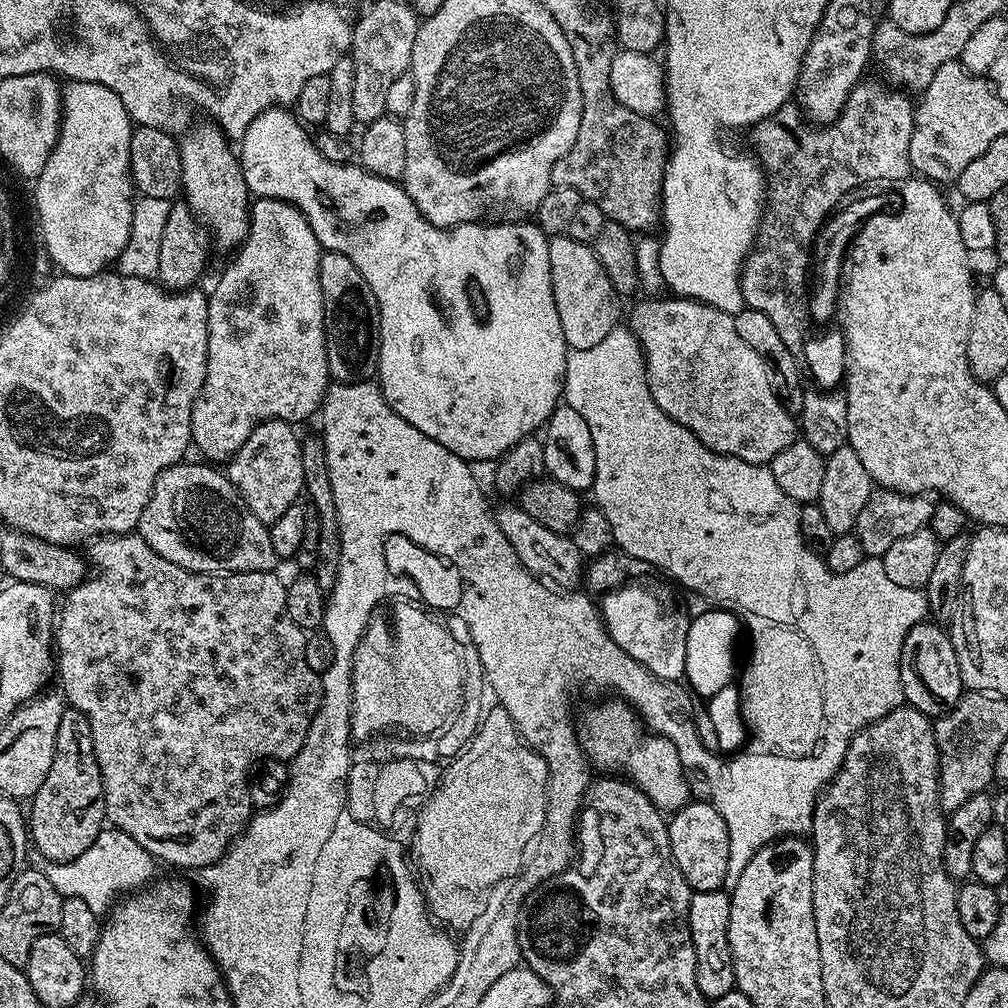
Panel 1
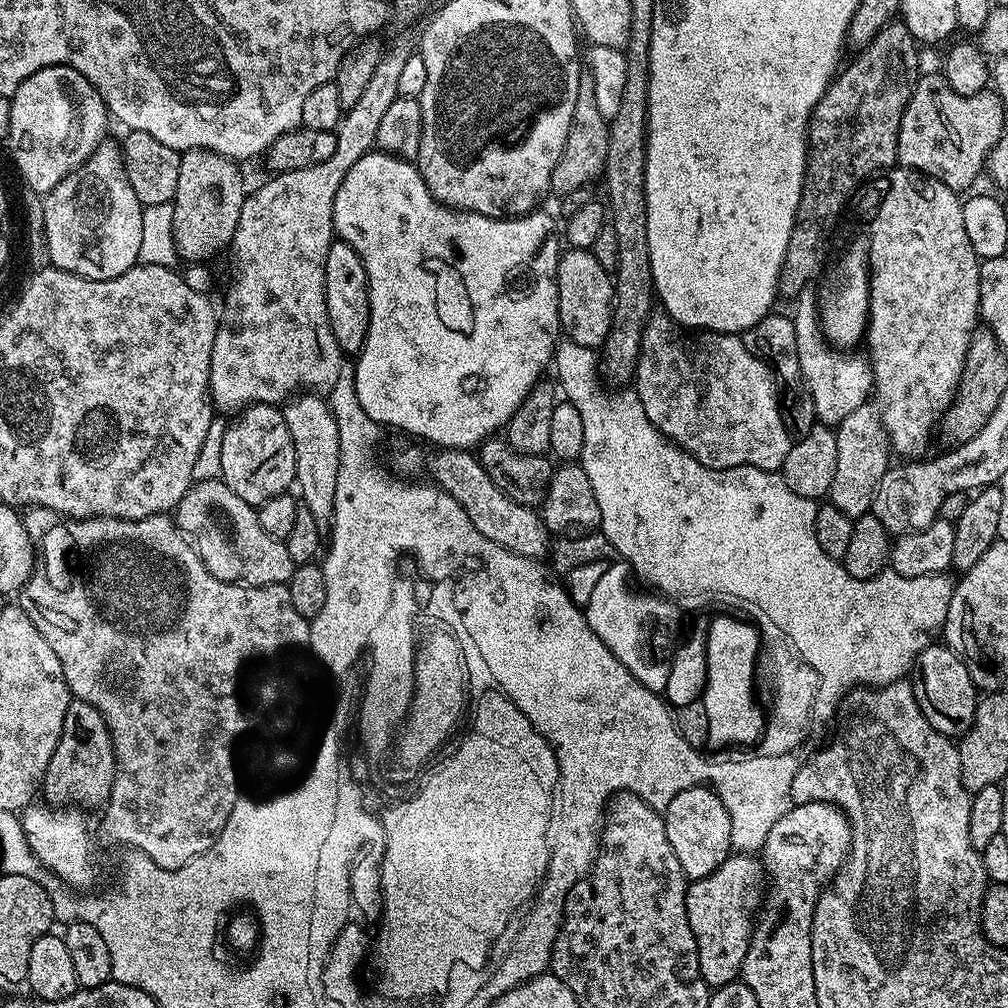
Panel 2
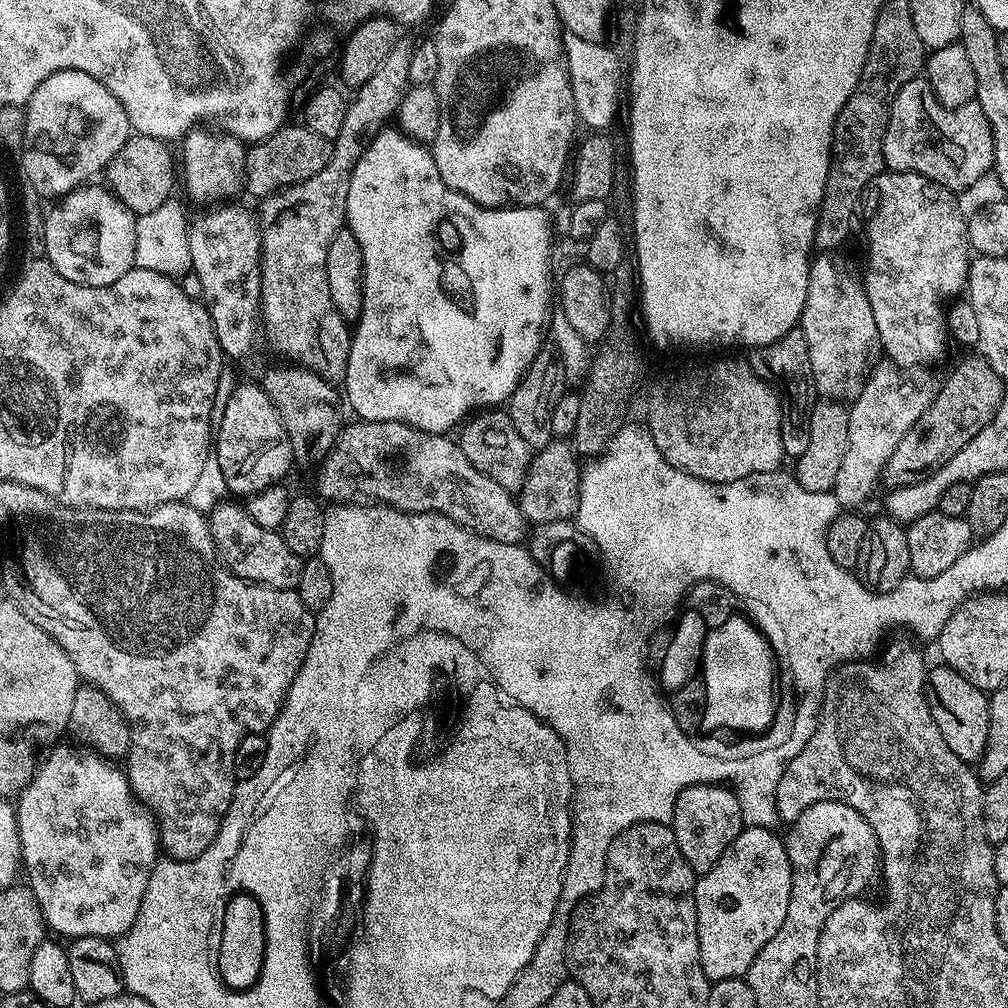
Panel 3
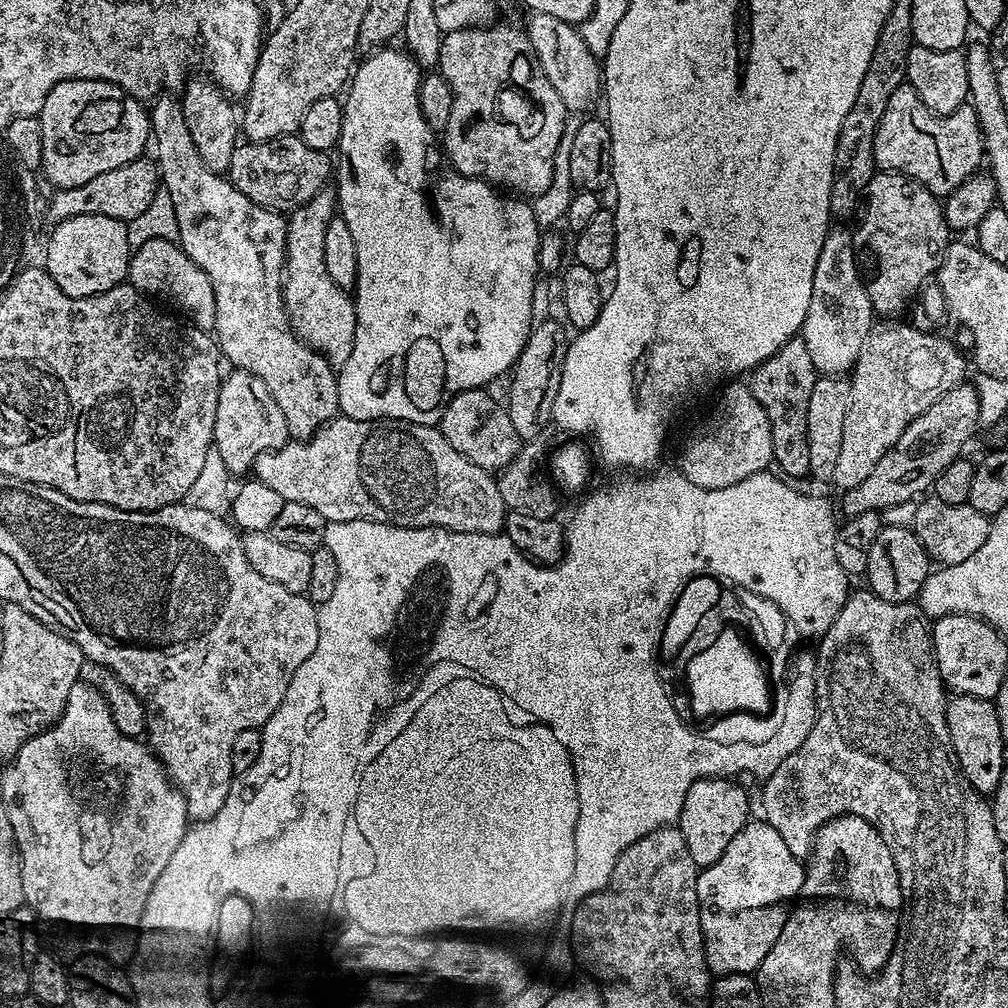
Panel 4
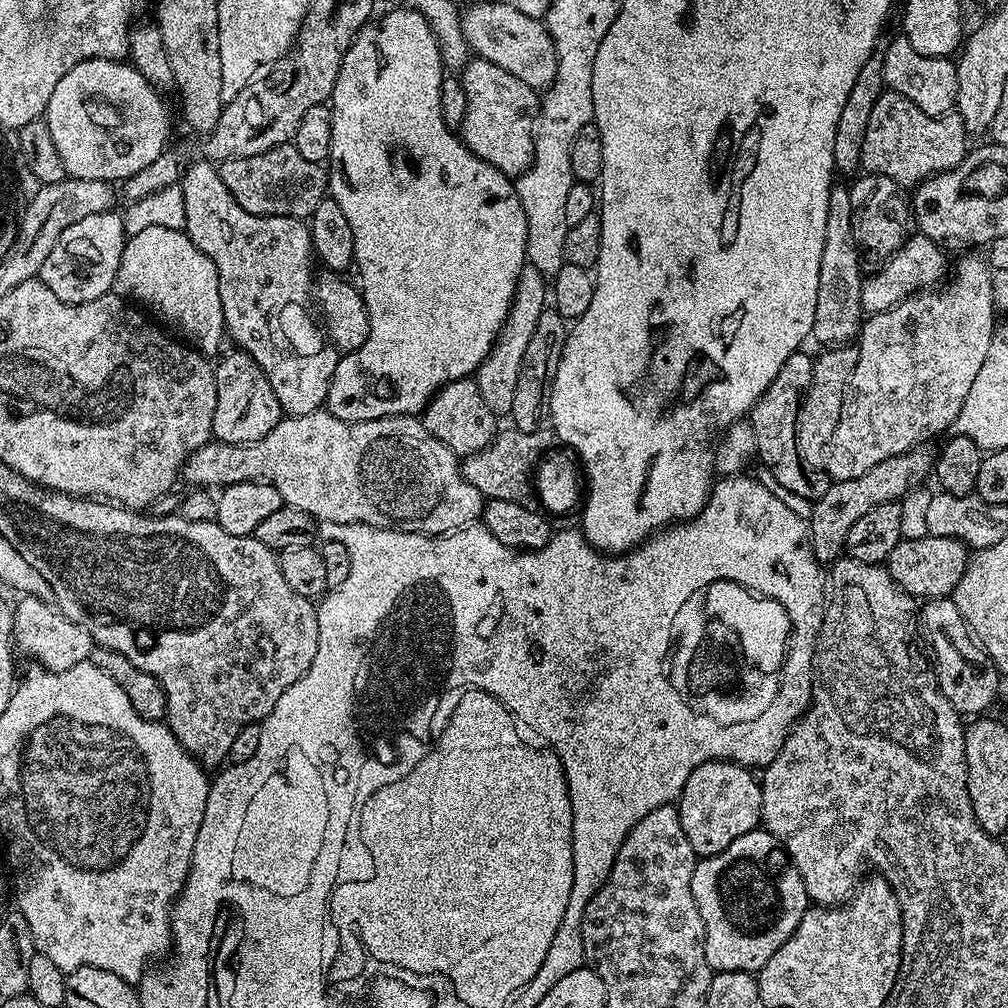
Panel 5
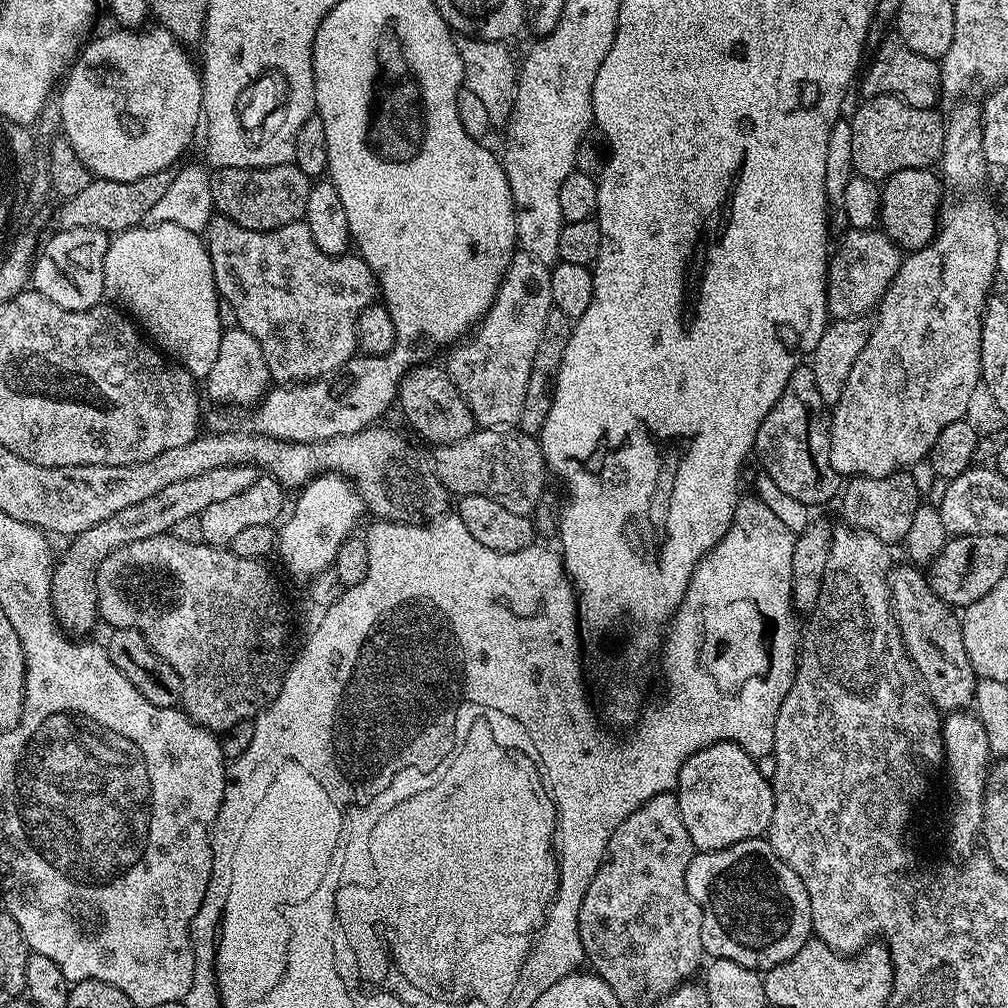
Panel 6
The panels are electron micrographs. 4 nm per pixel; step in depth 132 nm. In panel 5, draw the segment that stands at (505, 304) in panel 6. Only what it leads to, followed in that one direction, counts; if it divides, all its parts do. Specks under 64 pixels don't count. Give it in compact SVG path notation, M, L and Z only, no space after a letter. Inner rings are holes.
M531 262L525 263L524 269L520 271L518 286L508 311L508 319L504 322L504 329L496 337L496 345L492 347L491 354L483 360L474 373L482 398L497 414L503 414L503 412L508 414L512 411L514 390L518 386L518 374L522 370L522 358L526 354L526 346L530 346L534 326L538 326L538 318L544 312L549 296L549 281Z

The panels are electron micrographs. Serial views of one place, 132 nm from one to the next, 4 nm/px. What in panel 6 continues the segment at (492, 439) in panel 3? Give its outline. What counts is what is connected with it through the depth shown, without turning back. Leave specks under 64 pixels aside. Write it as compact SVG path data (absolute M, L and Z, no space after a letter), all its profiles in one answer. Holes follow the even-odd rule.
M422 364L409 368L400 383L398 409L408 419L409 426L432 446L453 444L477 431L472 411L447 371L441 365L439 368L436 364Z

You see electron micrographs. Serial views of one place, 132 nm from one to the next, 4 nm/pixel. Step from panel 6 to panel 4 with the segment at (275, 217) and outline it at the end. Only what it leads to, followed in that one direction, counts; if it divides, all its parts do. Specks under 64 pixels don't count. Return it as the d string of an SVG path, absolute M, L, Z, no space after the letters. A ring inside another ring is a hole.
M299 135L279 136L273 140L237 143L230 158L227 177L233 186L242 190L250 202L272 212L290 214L303 204L308 204L319 192L325 191L334 172L334 160L327 152L310 150Z

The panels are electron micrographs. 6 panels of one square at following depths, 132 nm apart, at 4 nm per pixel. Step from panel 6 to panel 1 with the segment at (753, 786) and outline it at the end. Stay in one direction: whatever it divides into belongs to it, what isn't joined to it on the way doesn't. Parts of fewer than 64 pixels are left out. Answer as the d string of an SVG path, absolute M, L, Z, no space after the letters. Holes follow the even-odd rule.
M695 800L671 813L668 820L670 850L682 878L686 878L693 892L718 892L725 887L728 880L734 841L722 814L718 814L715 803L707 804L704 800Z

